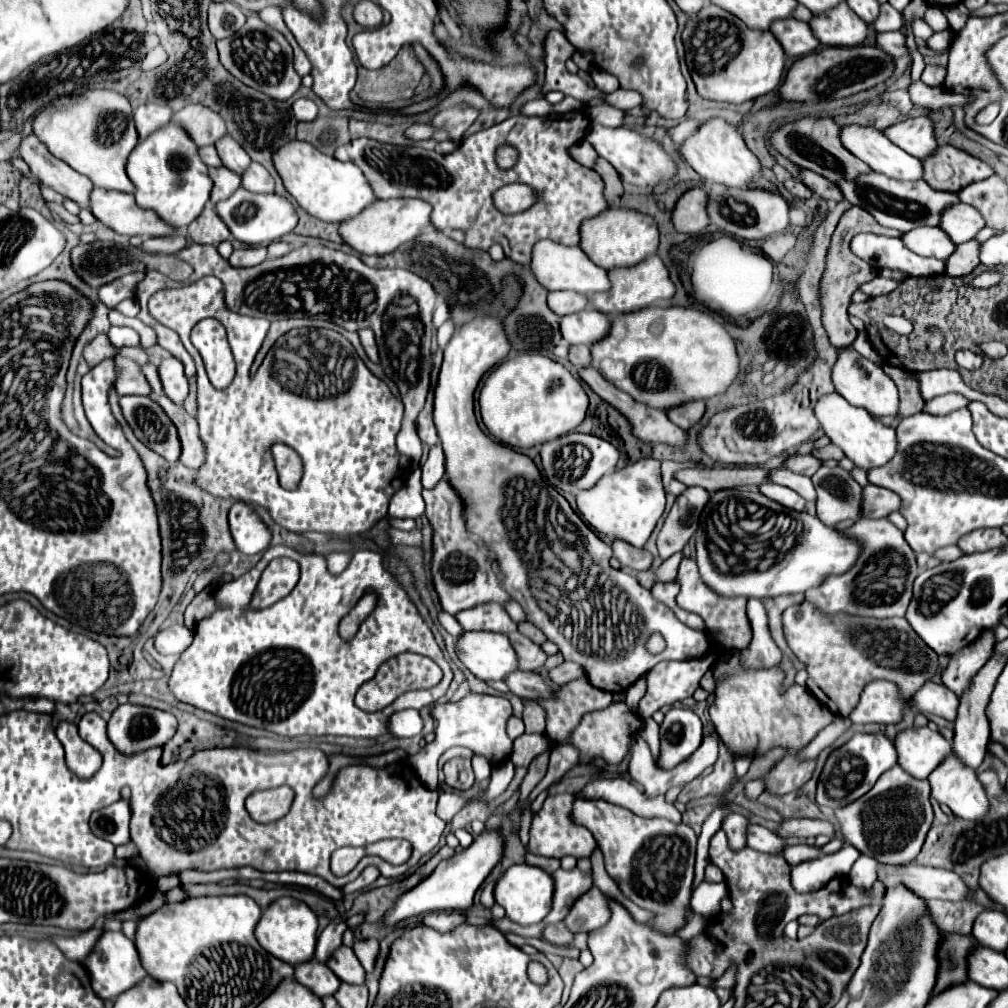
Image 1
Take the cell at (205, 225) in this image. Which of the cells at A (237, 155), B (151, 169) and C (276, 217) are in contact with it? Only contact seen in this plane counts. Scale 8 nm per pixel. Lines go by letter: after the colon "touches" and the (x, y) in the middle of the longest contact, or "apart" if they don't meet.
A: apart
B: touches (197, 217)
C: touches (222, 221)

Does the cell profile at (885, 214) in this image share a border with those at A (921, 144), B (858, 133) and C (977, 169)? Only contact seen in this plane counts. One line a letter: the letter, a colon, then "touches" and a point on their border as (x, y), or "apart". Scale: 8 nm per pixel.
A: apart
B: touches (894, 177)
C: touches (938, 189)

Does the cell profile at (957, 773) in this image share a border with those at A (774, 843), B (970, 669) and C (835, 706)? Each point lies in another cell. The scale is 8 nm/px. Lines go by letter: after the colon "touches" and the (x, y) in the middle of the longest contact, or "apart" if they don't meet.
A: apart
B: apart
C: apart

